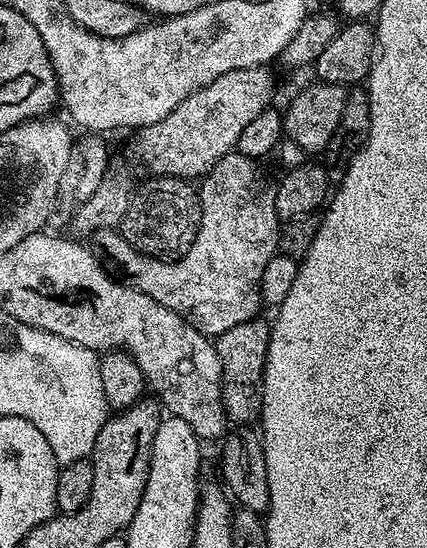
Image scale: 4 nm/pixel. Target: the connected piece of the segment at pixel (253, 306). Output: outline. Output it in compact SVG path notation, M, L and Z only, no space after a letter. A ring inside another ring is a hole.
M239 152L222 156L213 164L198 186L202 195L200 227L194 236L194 244L181 257L165 260L138 252L116 228L96 231L90 242L91 249L109 271L121 270L124 273L123 281L127 285L150 296L150 300L158 300L158 304L182 316L182 320L189 322L198 332L218 336L234 328L234 324L255 319L259 315L256 313L262 309L260 281L271 258L278 253L282 225L276 211L273 183L268 183L267 176L256 166L259 166L257 159L248 158Z

